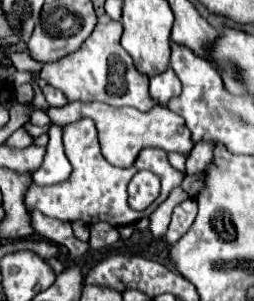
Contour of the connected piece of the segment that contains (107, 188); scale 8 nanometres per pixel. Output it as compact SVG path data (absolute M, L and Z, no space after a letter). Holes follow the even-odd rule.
M82 118L78 122L66 124L62 128L62 138L64 138L64 152L66 152L66 156L68 156L68 160L72 164L72 172L74 174L70 174L70 178L66 182L54 184L54 186L36 186L32 182L30 188L28 188L28 192L26 192L26 208L28 210L30 208L34 208L34 210L38 208L42 214L58 218L58 220L66 220L66 222L84 220L86 224L108 222L112 226L126 226L126 224L132 224L132 222L136 222L140 218L148 218L150 212L154 212L154 208L158 204L162 204L162 200L166 200L166 196L170 194L170 190L174 186L180 186L180 182L184 180L184 174L170 166L168 154L162 152L162 150L158 150L158 148L144 148L138 154L136 162L128 168L112 166L100 154L100 148L98 148L98 130L96 130L94 120L90 120L90 118ZM140 170L154 172L156 176L160 176L160 182L162 182L160 196L146 210L142 210L142 212L132 210L128 206L128 194L126 194L128 182Z

